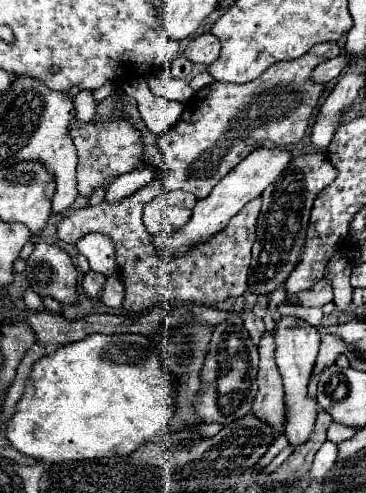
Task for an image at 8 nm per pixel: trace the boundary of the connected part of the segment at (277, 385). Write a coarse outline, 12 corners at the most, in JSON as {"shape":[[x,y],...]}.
{"shape":[[273,336],[259,340],[259,392],[251,412],[279,428],[285,418],[283,378]]}

